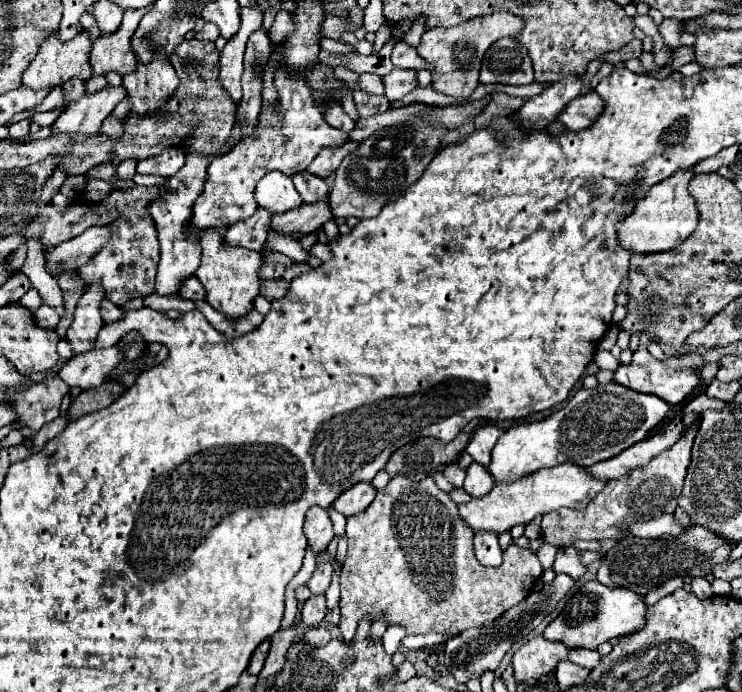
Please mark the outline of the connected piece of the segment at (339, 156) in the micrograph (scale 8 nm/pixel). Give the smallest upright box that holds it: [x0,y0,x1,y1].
[307,141,357,179]

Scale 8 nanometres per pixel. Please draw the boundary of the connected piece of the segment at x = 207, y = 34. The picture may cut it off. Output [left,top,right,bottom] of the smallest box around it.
[195,23,219,41]

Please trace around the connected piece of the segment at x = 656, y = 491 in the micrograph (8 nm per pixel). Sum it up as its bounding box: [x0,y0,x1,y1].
[541,423,697,547]

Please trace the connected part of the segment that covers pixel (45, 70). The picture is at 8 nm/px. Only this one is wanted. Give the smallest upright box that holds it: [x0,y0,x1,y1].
[23,31,91,89]

